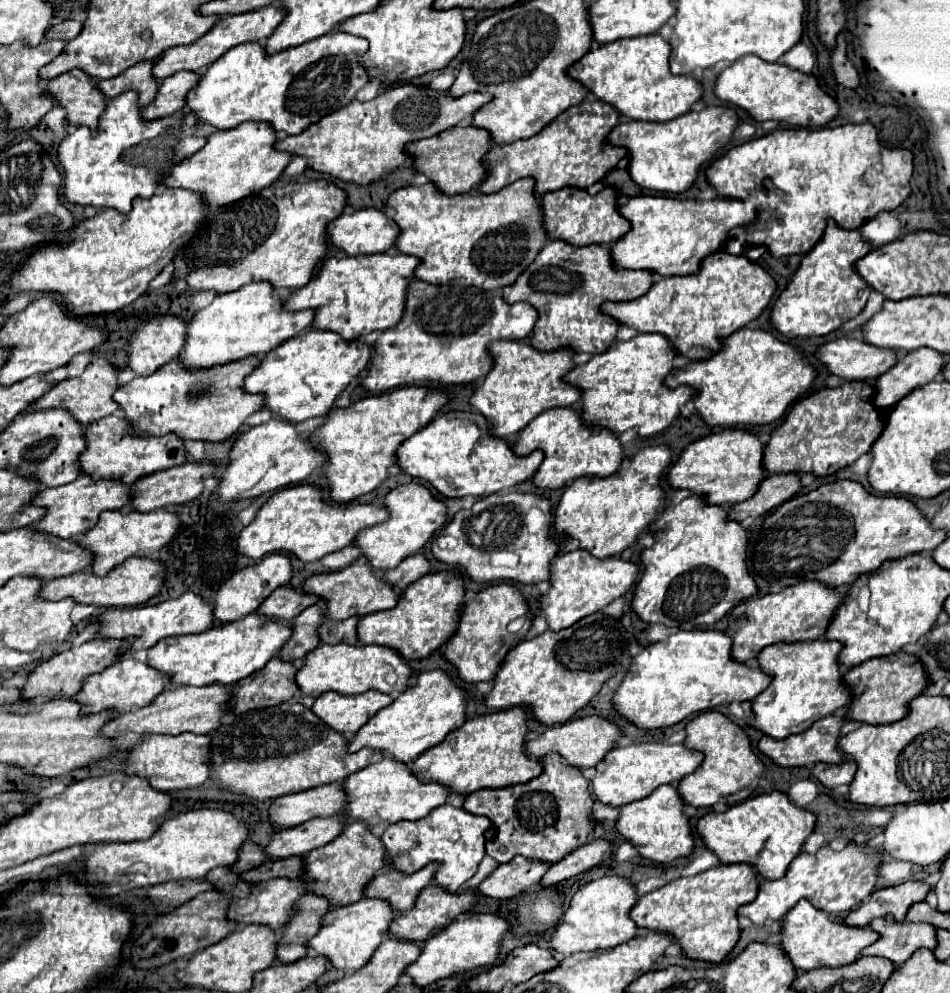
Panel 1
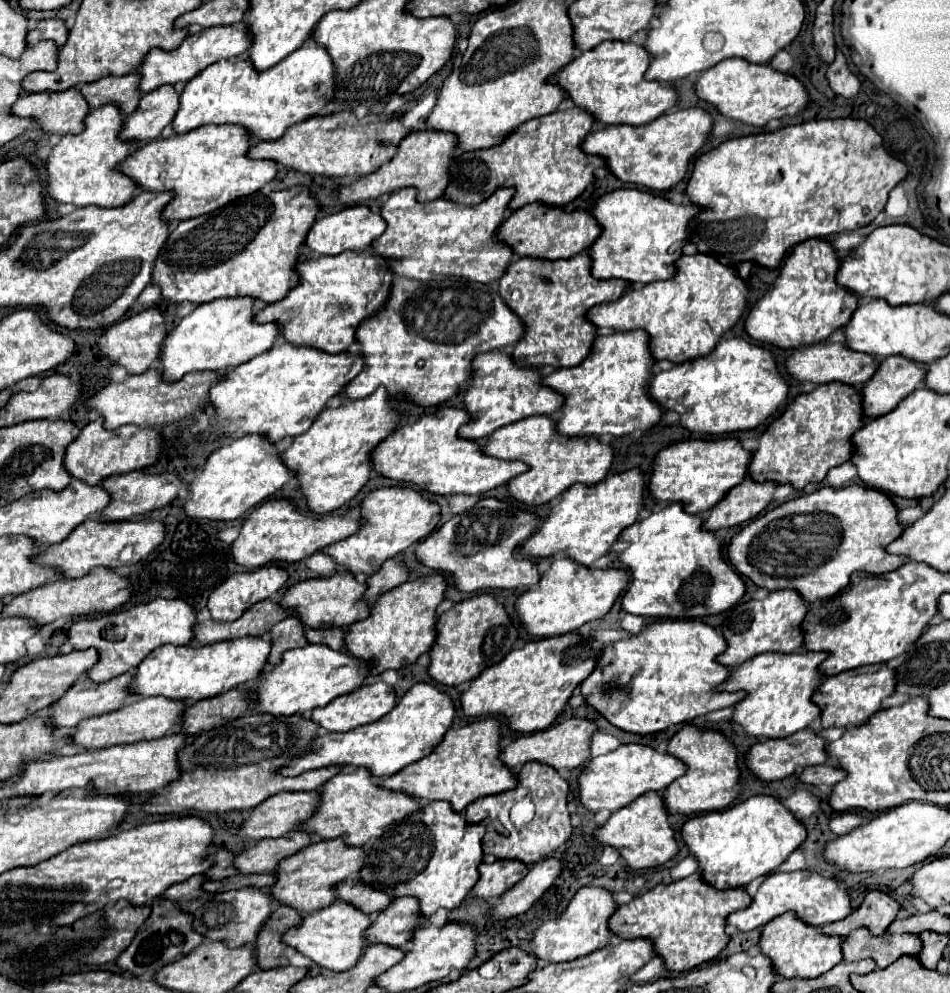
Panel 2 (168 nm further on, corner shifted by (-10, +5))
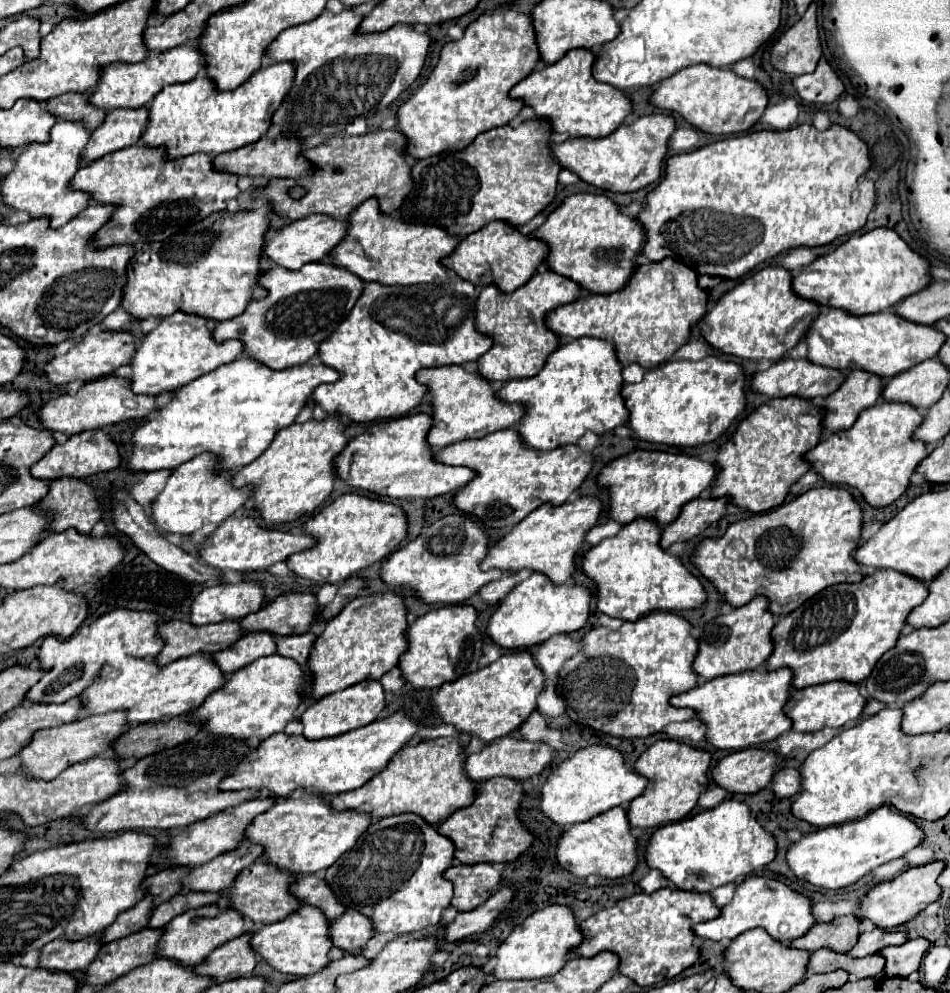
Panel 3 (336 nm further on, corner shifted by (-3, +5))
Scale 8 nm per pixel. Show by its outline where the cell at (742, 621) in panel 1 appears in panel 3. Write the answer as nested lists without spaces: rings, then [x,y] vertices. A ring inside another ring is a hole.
[[[755,597],[747,605],[733,609],[727,615],[719,615],[709,621],[703,629],[703,635],[697,639],[699,649],[693,659],[693,671],[697,677],[711,681],[727,673],[743,673],[751,669],[761,669],[773,651],[773,641],[769,637],[773,629],[773,615],[767,611],[767,599]]]

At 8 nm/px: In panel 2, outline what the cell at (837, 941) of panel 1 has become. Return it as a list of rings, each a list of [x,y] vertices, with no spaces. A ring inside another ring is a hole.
[[[784,913],[776,919],[772,919],[764,929],[762,929],[762,939],[760,947],[762,953],[768,955],[774,963],[774,969],[782,977],[820,977],[826,971],[830,971],[834,965],[838,965],[844,959],[844,953],[840,945],[844,943],[842,937],[832,937],[820,933],[818,927],[812,927],[804,921],[800,921],[794,913]]]

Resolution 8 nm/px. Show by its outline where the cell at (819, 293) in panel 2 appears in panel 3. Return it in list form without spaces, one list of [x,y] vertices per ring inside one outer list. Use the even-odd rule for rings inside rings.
[[[775,265],[757,271],[721,295],[719,301],[705,313],[705,319],[701,319],[699,333],[715,351],[723,355],[751,361],[779,361],[801,341],[801,335],[813,323],[817,313],[819,305],[799,299],[791,289],[791,273]],[[701,325],[707,325],[709,331]]]

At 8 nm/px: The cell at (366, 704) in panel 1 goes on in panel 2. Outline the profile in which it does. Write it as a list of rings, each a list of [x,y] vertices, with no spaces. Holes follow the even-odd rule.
[[[374,681],[374,683],[366,683],[360,689],[348,693],[348,695],[340,695],[336,697],[336,701],[330,701],[324,707],[316,707],[312,711],[312,721],[316,721],[318,725],[322,725],[328,731],[352,731],[360,725],[368,725],[378,721],[380,717],[384,717],[392,707],[396,705],[396,693],[390,685],[382,683],[382,681]]]

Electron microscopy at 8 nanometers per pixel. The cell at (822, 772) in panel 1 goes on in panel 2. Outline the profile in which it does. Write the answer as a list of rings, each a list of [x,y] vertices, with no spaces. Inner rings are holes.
[[[814,765],[814,767],[806,767],[800,771],[800,781],[808,783],[808,785],[836,785],[836,781],[844,779],[844,769],[834,767],[834,765]]]

